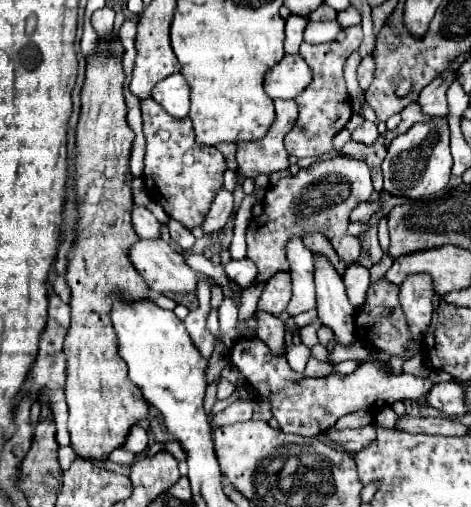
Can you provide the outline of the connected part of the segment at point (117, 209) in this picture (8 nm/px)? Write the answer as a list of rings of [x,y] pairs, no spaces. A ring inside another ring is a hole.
[[[108,35],[106,43],[100,41],[98,55],[88,63],[86,67],[86,81],[82,87],[82,113],[76,129],[76,203],[80,211],[78,219],[78,237],[66,257],[66,283],[70,287],[70,309],[72,309],[72,323],[66,333],[64,341],[64,355],[66,355],[66,403],[68,403],[68,431],[70,431],[70,445],[74,447],[76,455],[82,459],[106,459],[108,453],[112,453],[116,447],[124,443],[124,437],[128,429],[134,423],[140,423],[148,415],[148,403],[144,401],[140,389],[128,379],[126,363],[118,355],[116,347],[116,335],[110,323],[110,299],[108,295],[112,291],[120,293],[126,299],[144,299],[150,291],[140,273],[132,267],[128,259],[128,247],[138,239],[134,233],[132,221],[130,221],[130,207],[132,207],[132,193],[130,193],[130,147],[134,133],[126,125],[126,103],[122,95],[122,83],[124,83],[124,71],[122,63],[114,59],[110,51],[110,39]],[[104,53],[110,53],[110,59],[104,61]]]

